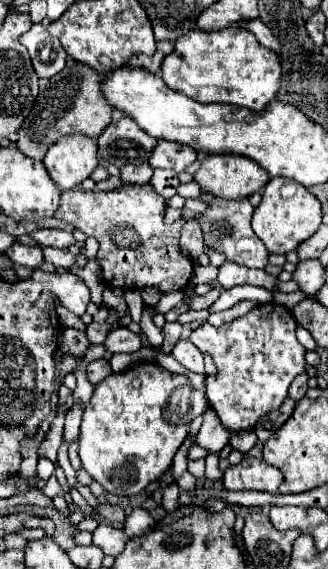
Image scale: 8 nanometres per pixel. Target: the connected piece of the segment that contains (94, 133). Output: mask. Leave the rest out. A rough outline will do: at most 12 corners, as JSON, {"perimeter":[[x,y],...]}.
{"perimeter":[[77,62],[49,78],[17,130],[43,160],[69,134],[111,124],[105,74]]}

